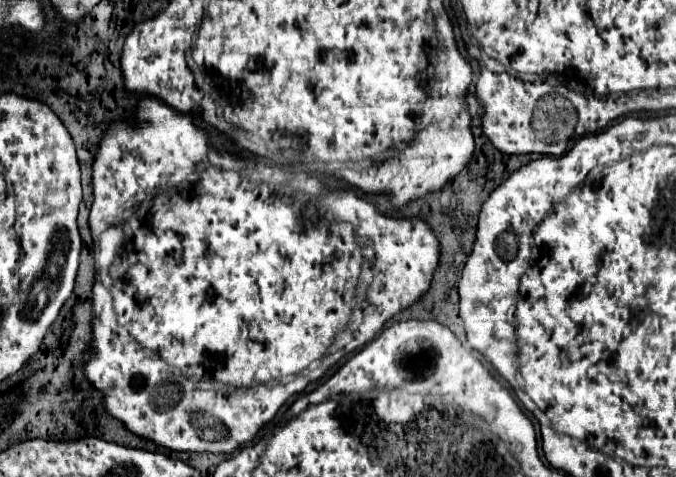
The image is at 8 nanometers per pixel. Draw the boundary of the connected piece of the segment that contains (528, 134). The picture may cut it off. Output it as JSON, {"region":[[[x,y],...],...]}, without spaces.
{"region":[[[509,73],[501,74],[480,74],[477,80],[477,97],[485,105],[485,115],[483,115],[483,131],[485,135],[497,145],[497,149],[505,153],[545,153],[545,155],[563,155],[569,149],[569,141],[559,141],[557,145],[545,145],[531,127],[531,115],[538,99],[543,96],[541,91],[550,93],[552,86],[546,81],[536,81],[530,83],[523,81],[519,77],[513,77]]]}

